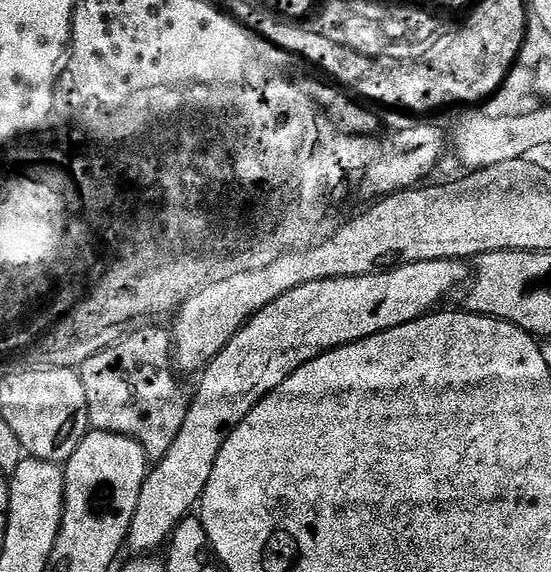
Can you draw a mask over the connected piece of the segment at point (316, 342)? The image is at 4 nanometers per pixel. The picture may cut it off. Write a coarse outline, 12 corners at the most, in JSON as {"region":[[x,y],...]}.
{"region":[[456,260],[318,280],[204,367],[127,548],[189,517],[228,431],[326,352],[435,311]]}

